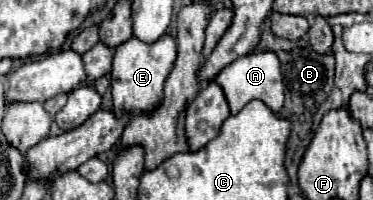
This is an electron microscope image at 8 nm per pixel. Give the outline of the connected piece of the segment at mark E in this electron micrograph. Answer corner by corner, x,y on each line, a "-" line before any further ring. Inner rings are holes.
162,35
154,43
138,41
130,37
122,45
114,49
112,61
112,99
114,99
114,113
120,117
126,111
152,111
162,101
164,81
170,75
176,61
176,41
172,35

